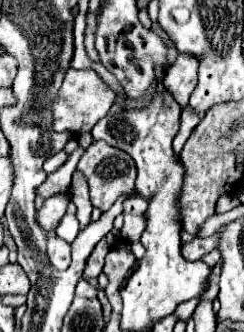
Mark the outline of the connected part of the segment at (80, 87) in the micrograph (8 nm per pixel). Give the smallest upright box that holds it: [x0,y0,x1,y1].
[52,70,116,136]

